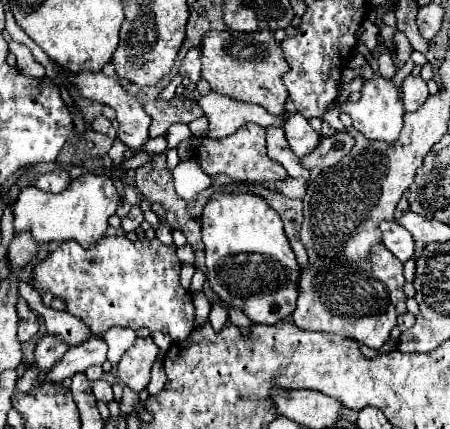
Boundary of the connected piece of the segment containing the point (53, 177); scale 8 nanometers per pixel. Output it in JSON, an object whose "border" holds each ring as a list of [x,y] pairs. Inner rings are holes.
{"border":[[[64,171],[46,173],[46,175],[36,177],[36,181],[34,181],[36,187],[40,187],[40,189],[44,189],[44,191],[56,191],[56,193],[64,191],[64,189],[68,187],[68,183],[70,183],[70,177],[68,177]]]}

